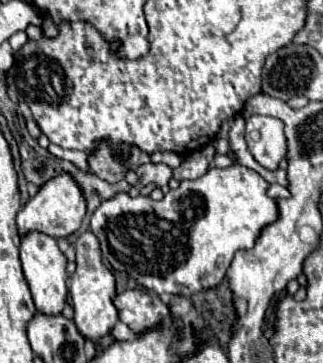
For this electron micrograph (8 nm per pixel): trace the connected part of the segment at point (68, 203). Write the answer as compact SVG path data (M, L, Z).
M58 174L56 178L48 180L34 198L30 198L26 202L26 206L22 206L22 210L18 212L16 224L18 224L18 232L26 234L28 230L38 230L44 232L52 238L60 238L60 236L70 236L72 232L76 232L80 228L80 222L86 214L86 198L82 194L82 188L76 184L76 180L72 178L72 174Z

